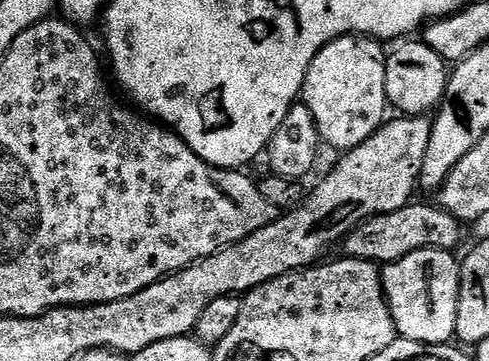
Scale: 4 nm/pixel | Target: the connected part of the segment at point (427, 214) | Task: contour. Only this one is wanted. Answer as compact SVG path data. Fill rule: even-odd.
M412 202L389 214L370 216L341 241L342 255L349 260L368 260L376 266L386 266L426 248L455 250L463 236L464 225L444 208Z

